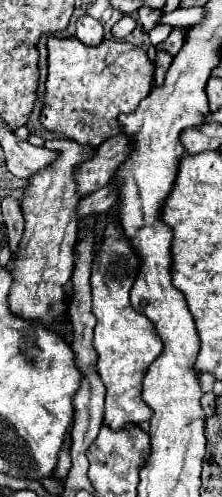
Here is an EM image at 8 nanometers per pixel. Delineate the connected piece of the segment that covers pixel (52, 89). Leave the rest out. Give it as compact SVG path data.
M50 37L46 97L40 123L48 131L98 147L104 139L120 133L120 123L116 123L118 115L132 113L152 91L152 85L154 65L142 47L116 39L106 39L98 47L88 47L76 37Z

